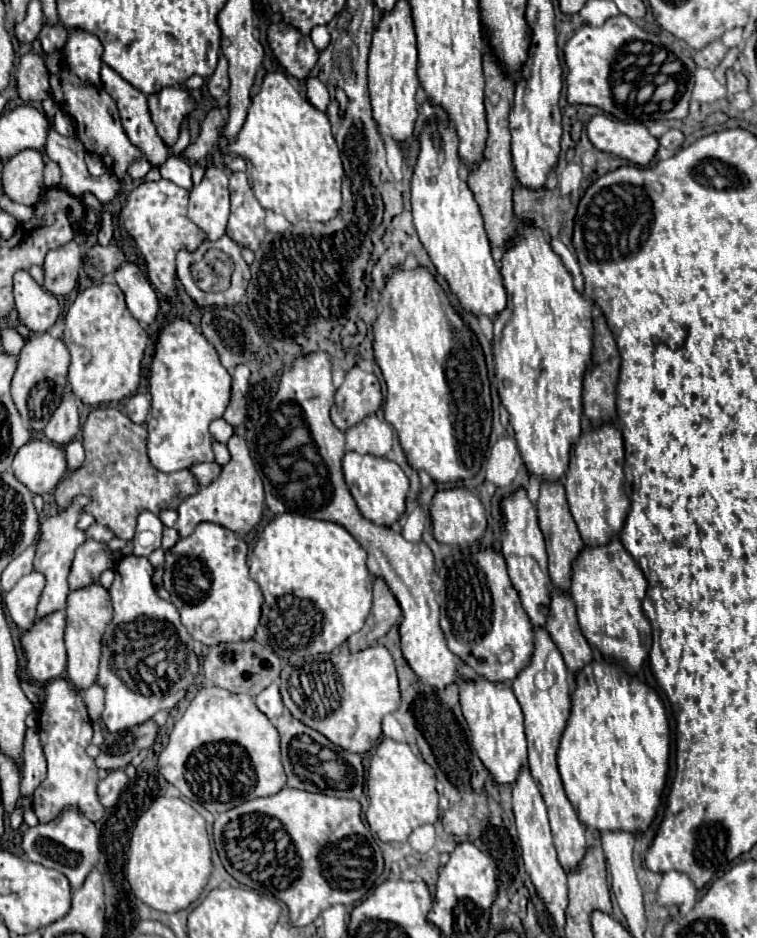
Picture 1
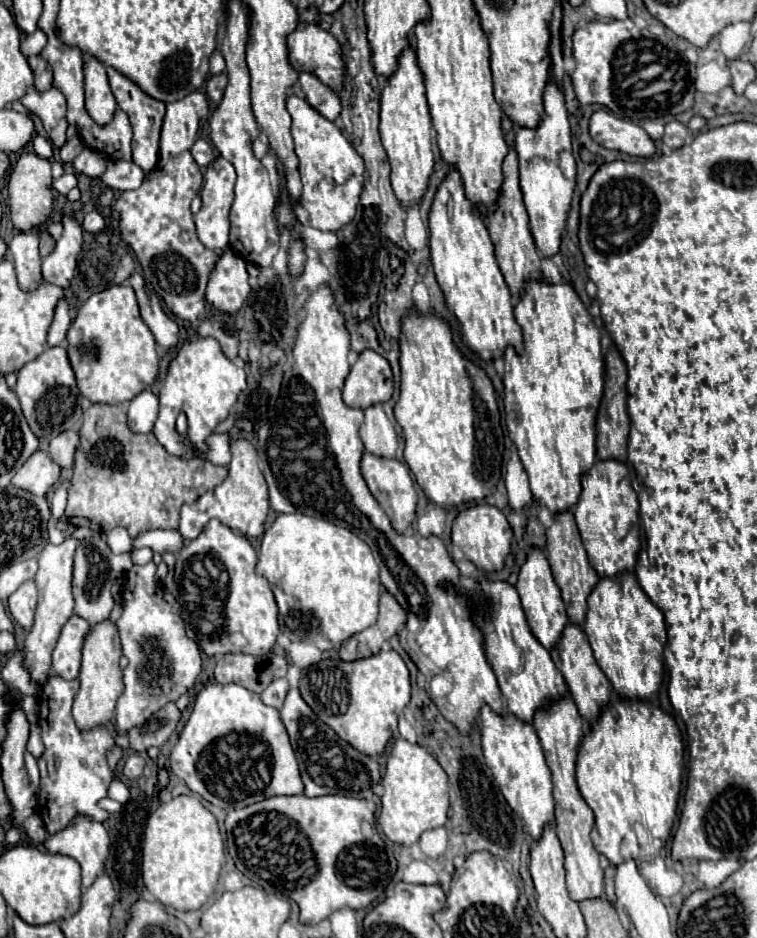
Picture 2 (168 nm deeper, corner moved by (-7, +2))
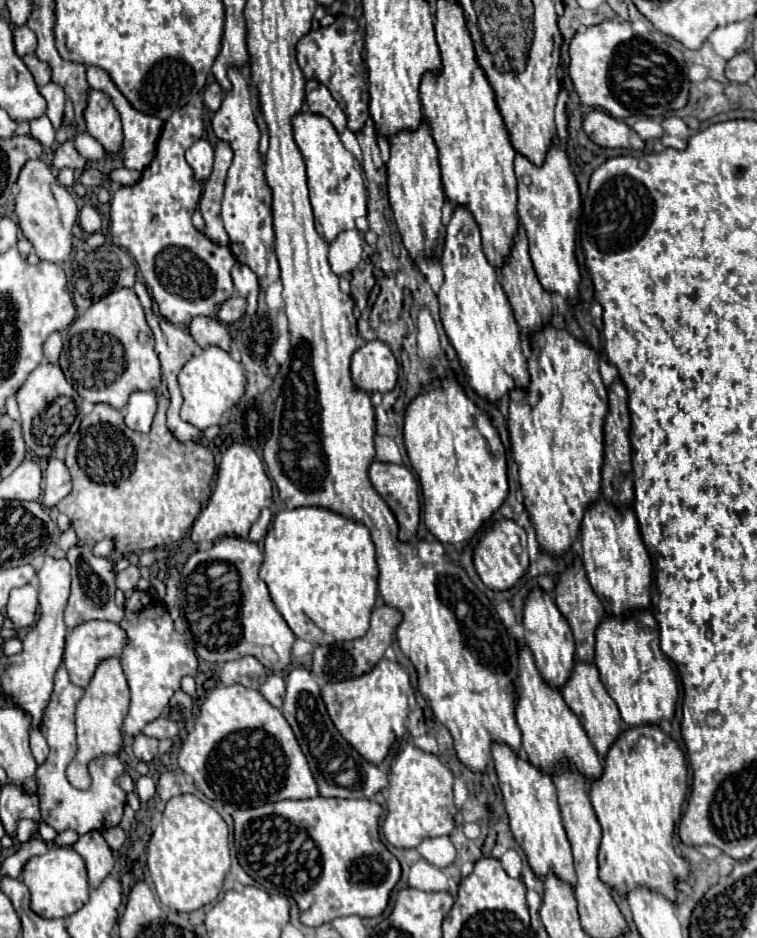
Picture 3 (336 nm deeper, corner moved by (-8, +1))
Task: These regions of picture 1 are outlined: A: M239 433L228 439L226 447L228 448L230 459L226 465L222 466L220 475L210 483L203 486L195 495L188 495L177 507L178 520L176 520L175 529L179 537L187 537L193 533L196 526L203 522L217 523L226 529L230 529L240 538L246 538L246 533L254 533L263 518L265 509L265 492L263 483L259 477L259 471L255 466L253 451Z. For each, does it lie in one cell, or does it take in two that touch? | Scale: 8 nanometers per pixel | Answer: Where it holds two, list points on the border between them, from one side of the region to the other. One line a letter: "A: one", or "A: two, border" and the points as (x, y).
A: one

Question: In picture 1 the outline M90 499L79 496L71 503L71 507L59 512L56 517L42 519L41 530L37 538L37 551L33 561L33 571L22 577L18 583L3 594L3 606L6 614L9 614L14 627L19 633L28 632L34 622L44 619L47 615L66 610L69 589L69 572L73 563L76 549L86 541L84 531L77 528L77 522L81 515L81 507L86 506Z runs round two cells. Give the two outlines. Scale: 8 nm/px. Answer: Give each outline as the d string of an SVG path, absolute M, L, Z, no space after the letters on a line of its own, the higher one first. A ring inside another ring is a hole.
M79 496L71 503L71 507L59 512L56 517L42 519L41 530L37 538L37 551L33 561L33 570L44 575L45 585L40 594L38 606L36 606L35 622L44 619L47 615L58 611L66 610L69 589L69 572L73 563L76 549L86 541L84 531L77 528L77 522L81 515L81 507L86 506L90 499L86 496Z
M33 570L29 575L22 577L11 591L3 594L6 614L9 614L19 633L28 632L33 627L36 606L44 585L44 575Z

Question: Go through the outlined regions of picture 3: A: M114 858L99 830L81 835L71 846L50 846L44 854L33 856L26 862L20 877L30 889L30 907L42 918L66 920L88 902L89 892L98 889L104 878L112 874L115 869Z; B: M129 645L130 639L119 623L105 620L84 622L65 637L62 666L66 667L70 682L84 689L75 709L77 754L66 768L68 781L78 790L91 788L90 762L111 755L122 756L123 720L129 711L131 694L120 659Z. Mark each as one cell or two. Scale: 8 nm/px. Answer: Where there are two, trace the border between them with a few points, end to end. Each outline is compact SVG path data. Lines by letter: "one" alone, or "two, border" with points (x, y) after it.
A: two, border (73, 845), (73, 849), (83, 859), (90, 890)
B: two, border (119, 660), (116, 657), (106, 658), (93, 671), (91, 680), (85, 689)

